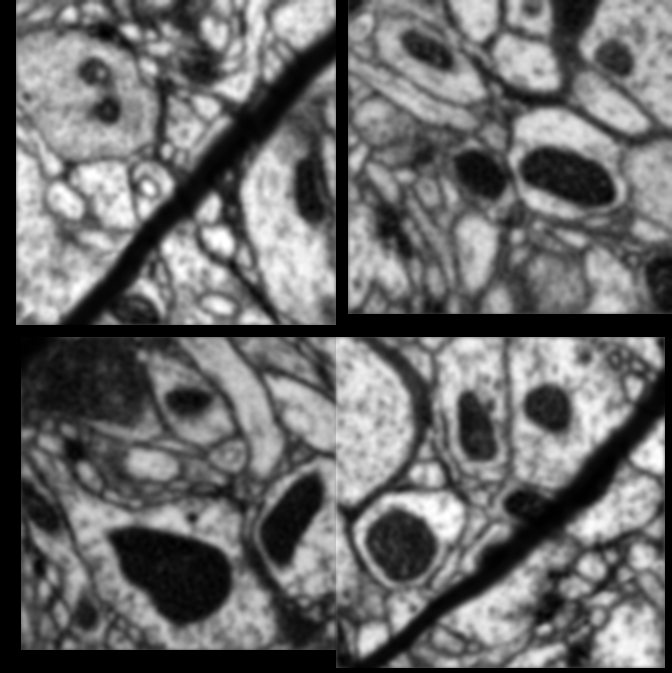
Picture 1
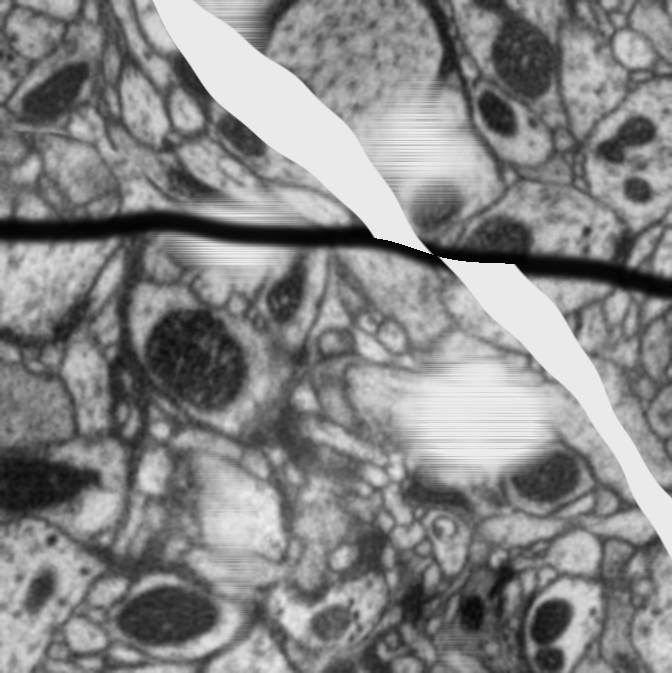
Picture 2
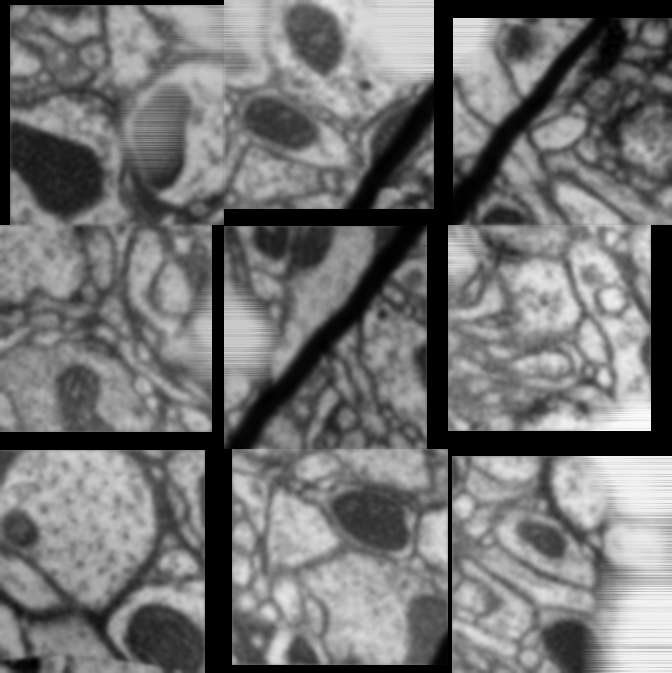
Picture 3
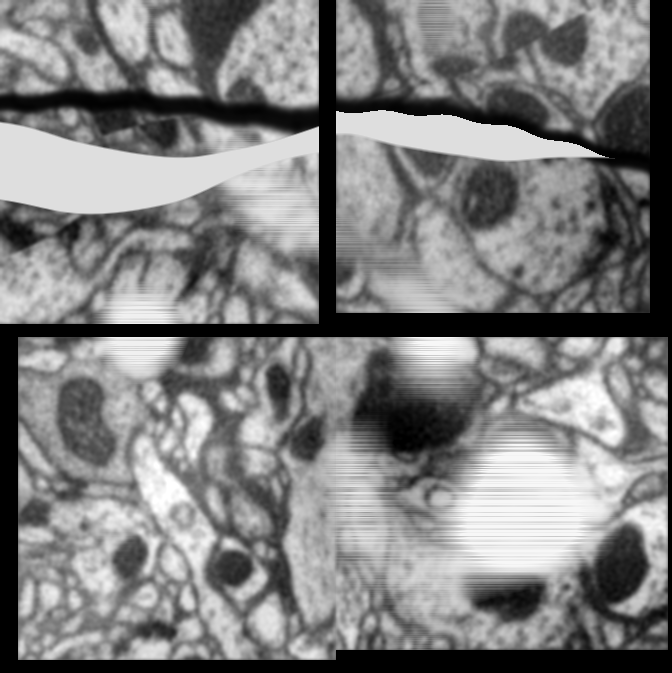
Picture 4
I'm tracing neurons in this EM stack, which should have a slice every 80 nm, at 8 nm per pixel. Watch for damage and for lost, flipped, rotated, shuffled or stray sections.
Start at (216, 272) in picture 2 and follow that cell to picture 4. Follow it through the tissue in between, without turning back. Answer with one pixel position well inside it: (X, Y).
(194, 309)

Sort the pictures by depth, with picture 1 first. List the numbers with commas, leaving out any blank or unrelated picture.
1, 3, 4, 2

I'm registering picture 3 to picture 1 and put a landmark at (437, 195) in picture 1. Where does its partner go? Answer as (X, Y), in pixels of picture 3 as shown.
(536, 672)

